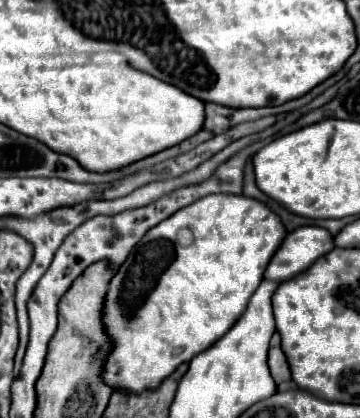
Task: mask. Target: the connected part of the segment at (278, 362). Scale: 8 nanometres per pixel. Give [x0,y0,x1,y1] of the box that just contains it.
[268,348,290,384]

